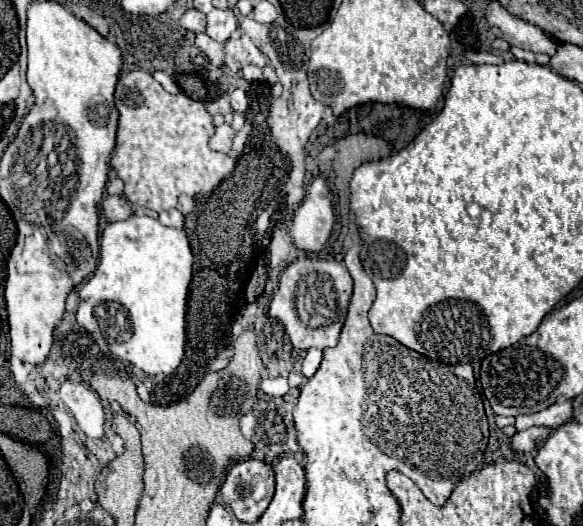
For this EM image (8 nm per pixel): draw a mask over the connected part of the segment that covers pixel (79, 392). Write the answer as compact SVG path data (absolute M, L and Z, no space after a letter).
M80 370L77 379L67 379L61 385L61 399L71 409L73 417L77 419L81 431L87 437L93 437L93 439L103 437L105 413L103 413L101 399L89 384L81 379Z

